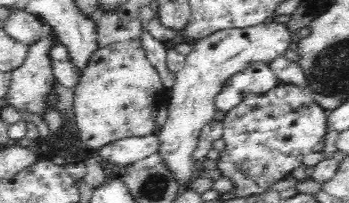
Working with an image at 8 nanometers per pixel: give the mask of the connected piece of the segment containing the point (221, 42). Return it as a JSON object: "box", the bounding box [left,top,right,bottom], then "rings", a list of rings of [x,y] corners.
{"box":[158,22,291,186],"rings":[[[274,22],[255,27],[218,30],[194,40],[191,52],[183,57],[184,66],[174,75],[174,84],[170,87],[171,100],[167,106],[168,116],[158,135],[158,151],[182,182],[182,186],[197,174],[197,167],[190,163],[190,156],[196,148],[200,129],[214,121],[216,98],[226,83],[254,63],[268,64],[283,56],[291,41],[286,25]]]}

